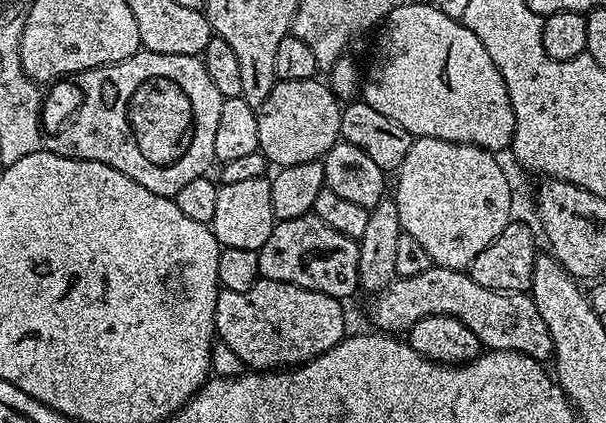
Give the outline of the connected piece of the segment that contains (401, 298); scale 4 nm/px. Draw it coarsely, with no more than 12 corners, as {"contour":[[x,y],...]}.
{"contour":[[459,268],[397,276],[369,320],[407,334],[459,318],[486,349],[553,359],[529,292],[487,290]]}

